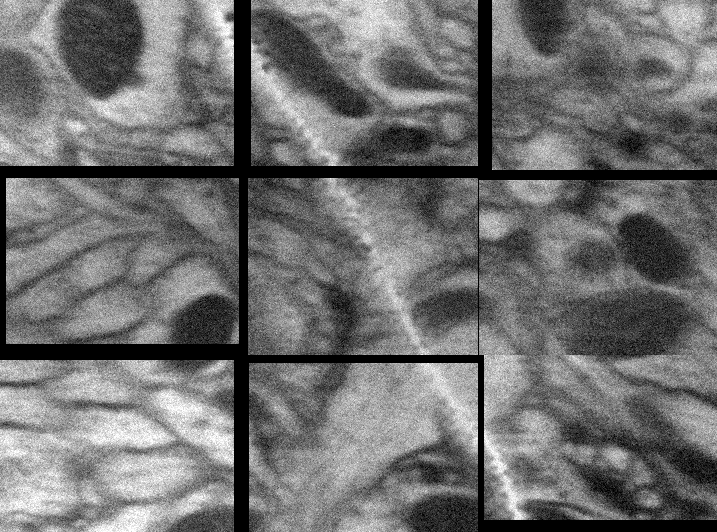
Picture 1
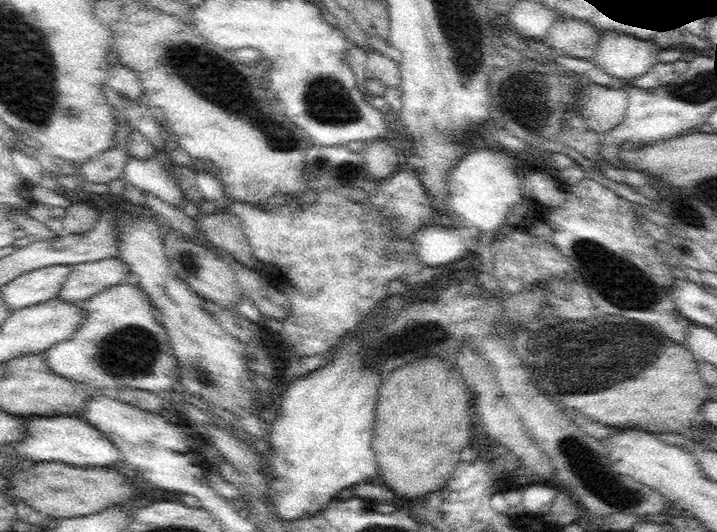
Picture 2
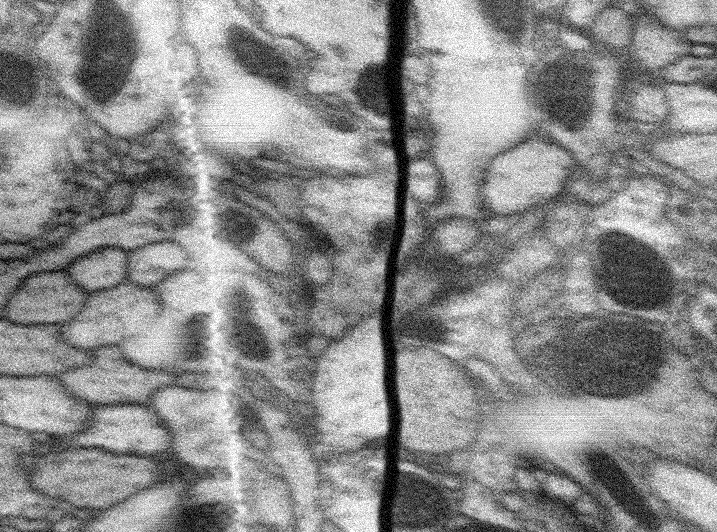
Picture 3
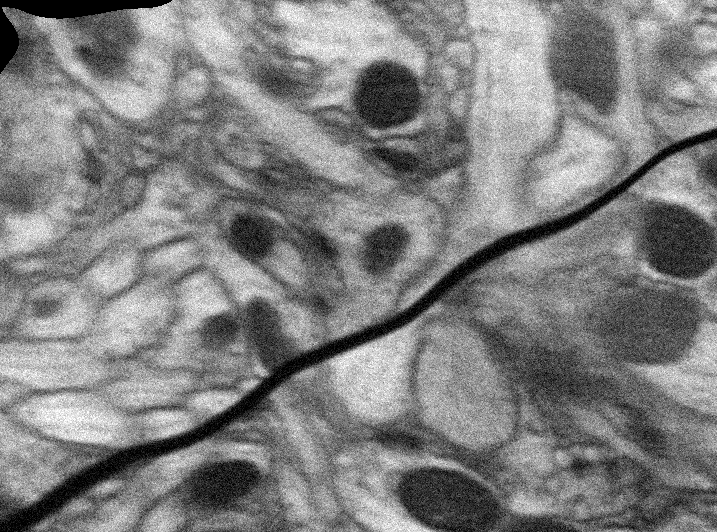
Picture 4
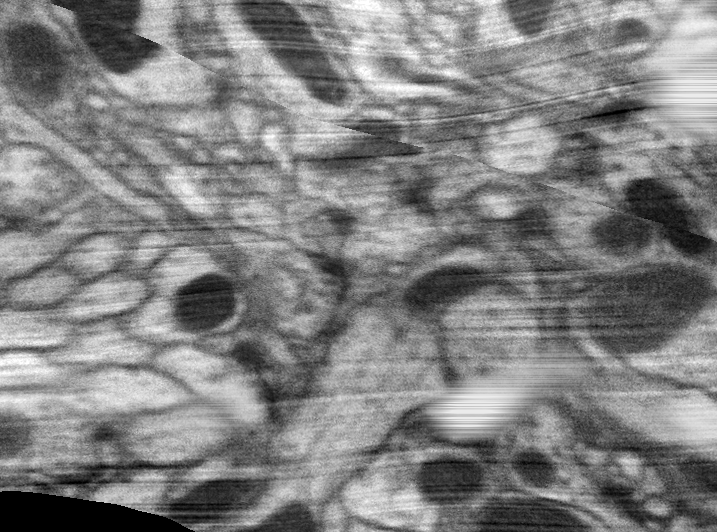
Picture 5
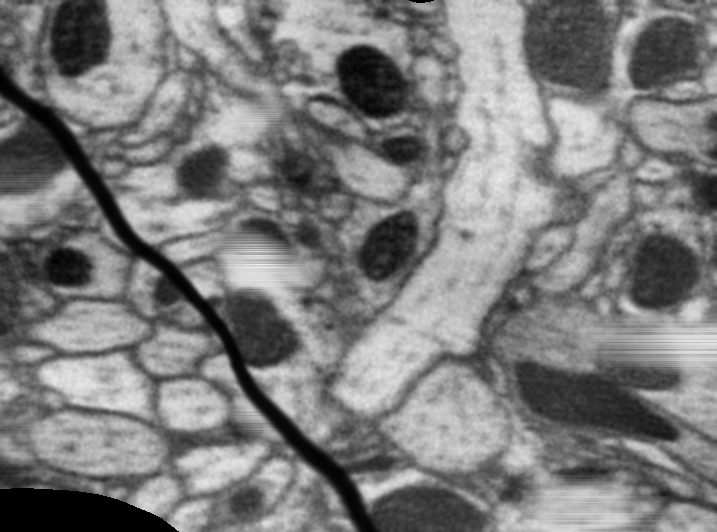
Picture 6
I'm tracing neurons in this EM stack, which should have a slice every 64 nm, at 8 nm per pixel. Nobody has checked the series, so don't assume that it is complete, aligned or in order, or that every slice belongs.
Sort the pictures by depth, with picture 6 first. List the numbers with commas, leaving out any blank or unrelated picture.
6, 4, 3, 2, 1, 5

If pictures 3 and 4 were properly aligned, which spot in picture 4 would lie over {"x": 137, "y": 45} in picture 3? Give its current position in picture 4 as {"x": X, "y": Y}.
{"x": 140, "y": 32}

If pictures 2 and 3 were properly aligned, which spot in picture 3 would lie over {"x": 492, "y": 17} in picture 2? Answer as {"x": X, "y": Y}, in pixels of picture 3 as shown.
{"x": 540, "y": 16}

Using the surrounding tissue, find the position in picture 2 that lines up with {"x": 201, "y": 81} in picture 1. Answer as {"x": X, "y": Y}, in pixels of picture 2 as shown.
{"x": 136, "y": 110}

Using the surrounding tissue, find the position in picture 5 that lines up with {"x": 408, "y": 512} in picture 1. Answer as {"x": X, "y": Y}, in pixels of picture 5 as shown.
{"x": 413, "y": 472}

